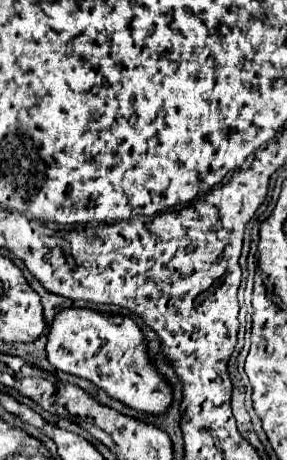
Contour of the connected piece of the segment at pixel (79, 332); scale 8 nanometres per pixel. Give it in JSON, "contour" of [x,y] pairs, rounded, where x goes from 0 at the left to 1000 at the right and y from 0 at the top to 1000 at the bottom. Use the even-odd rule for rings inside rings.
{"contour":[[[233,670],[192,687],[164,735],[164,778],[220,809],[317,826],[387,865],[498,900],[582,900],[603,874],[603,843],[554,813],[512,770],[512,739],[491,713],[429,687],[401,696],[310,670]]]}

